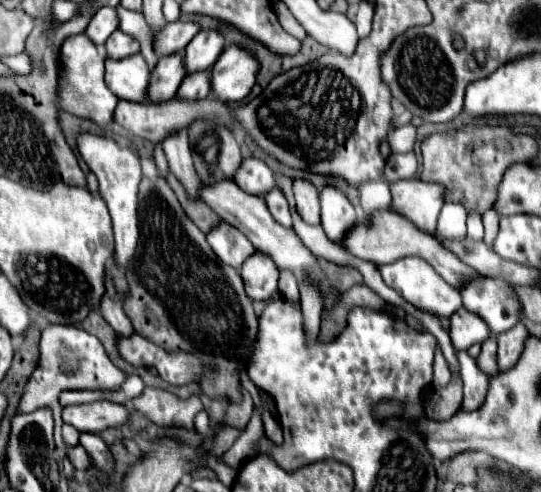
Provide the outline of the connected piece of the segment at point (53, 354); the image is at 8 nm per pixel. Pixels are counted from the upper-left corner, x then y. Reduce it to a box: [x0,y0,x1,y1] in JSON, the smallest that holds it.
[17,325,125,470]

